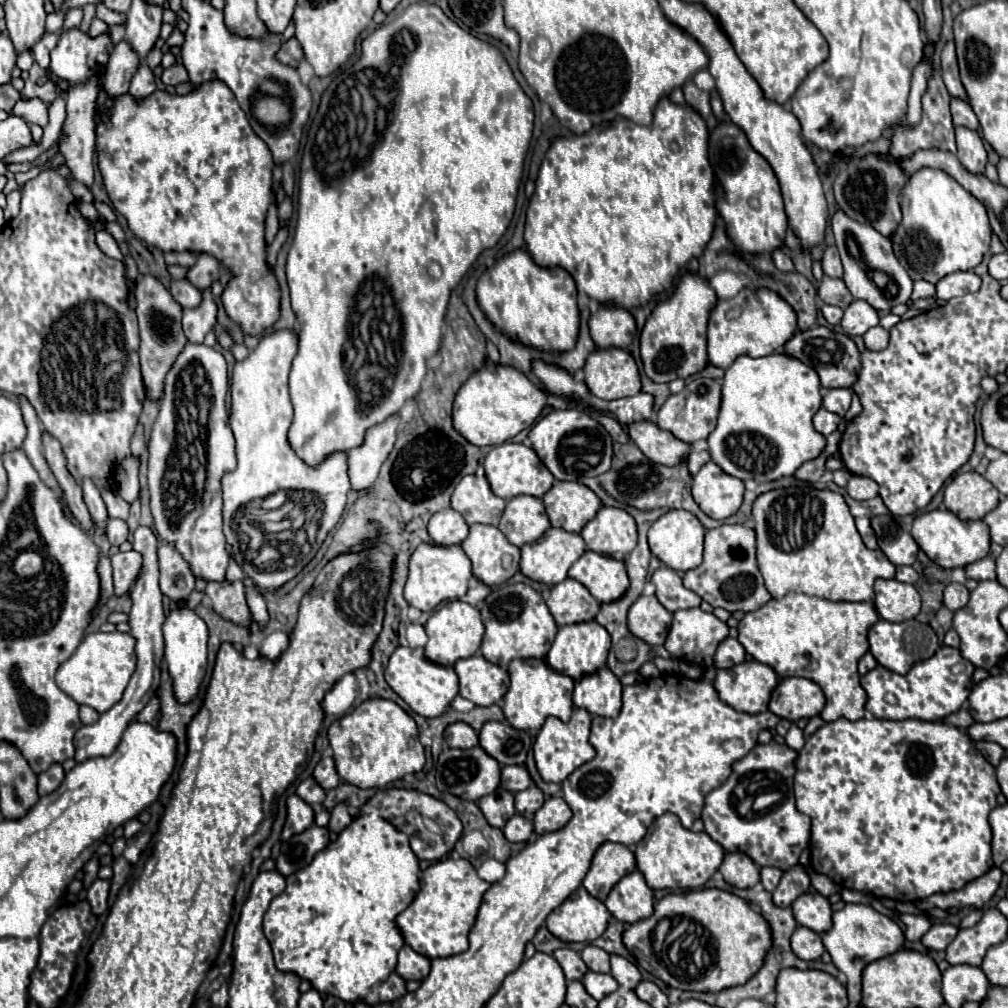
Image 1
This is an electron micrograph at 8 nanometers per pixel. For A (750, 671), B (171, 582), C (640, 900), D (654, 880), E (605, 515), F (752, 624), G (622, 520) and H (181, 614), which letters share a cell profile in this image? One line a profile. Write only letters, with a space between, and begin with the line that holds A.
A
B
C
D
E G
F
H

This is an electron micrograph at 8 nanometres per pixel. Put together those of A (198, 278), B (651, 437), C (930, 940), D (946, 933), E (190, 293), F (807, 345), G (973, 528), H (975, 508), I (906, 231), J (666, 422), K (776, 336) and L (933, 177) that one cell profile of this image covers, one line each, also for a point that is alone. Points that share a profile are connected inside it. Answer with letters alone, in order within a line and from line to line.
A
B
C D
E
F
G
H
I L
J
K

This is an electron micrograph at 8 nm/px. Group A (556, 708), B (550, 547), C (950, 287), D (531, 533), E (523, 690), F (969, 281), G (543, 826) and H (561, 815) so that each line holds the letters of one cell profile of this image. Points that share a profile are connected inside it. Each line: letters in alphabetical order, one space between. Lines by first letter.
A E
B
C F
D
G H

